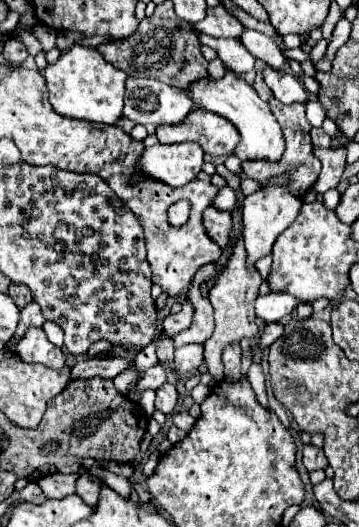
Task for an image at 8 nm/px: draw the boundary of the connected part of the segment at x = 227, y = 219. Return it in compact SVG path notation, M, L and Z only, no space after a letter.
M207 207L203 211L203 227L205 233L219 245L219 247L229 247L229 233L231 233L231 213L229 211L217 211L213 207Z

